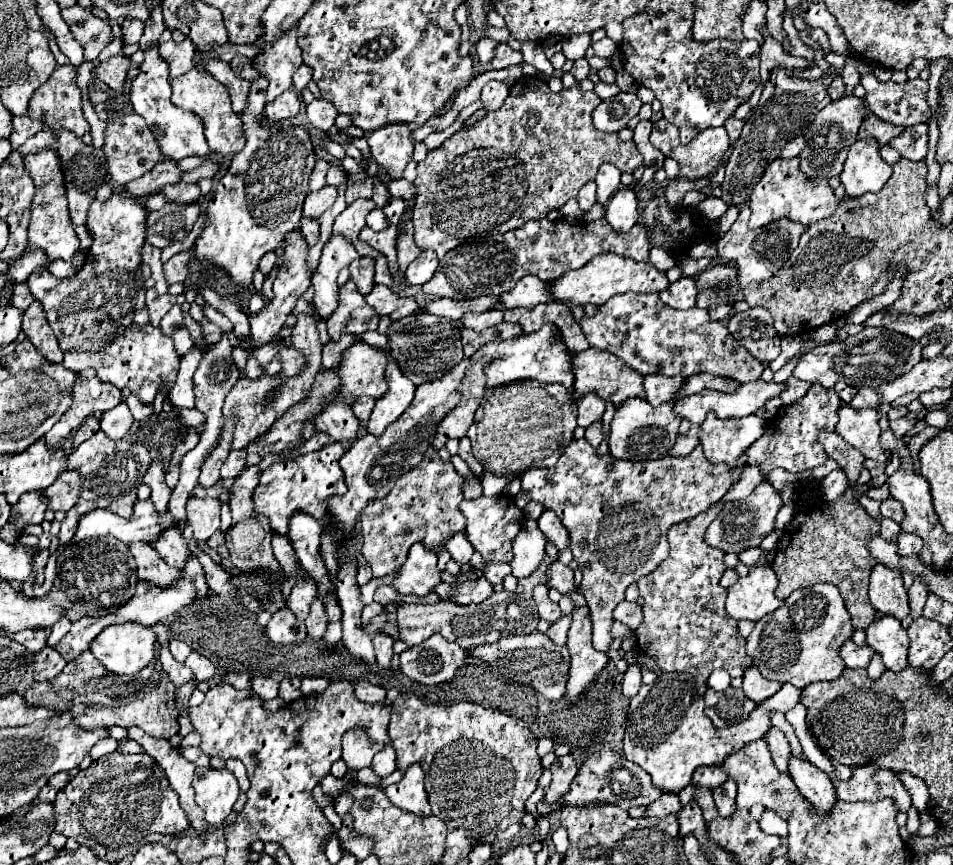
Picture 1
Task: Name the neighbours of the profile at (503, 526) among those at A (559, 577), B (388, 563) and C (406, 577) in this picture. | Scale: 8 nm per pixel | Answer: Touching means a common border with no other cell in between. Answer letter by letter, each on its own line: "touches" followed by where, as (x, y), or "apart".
A: apart
B: touches (462, 514)
C: apart

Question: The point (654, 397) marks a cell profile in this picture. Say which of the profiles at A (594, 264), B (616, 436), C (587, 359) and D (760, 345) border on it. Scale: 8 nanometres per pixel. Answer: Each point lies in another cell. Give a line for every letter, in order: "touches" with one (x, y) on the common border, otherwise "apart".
A: apart
B: touches (658, 404)
C: touches (642, 387)
D: apart

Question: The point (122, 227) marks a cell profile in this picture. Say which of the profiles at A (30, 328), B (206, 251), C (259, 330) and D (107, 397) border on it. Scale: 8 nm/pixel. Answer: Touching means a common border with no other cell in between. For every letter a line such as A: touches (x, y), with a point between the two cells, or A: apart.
A: touches (51, 329)
B: apart
C: apart
D: touches (99, 378)

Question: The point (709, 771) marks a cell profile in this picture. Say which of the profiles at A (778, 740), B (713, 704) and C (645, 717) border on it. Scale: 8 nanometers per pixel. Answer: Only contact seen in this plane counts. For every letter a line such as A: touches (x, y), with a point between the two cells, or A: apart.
A: apart
B: apart
C: touches (703, 765)

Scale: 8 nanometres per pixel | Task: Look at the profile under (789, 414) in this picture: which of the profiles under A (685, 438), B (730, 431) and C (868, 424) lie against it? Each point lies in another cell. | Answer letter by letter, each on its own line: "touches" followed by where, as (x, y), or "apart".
A: apart
B: touches (755, 441)
C: touches (837, 416)

